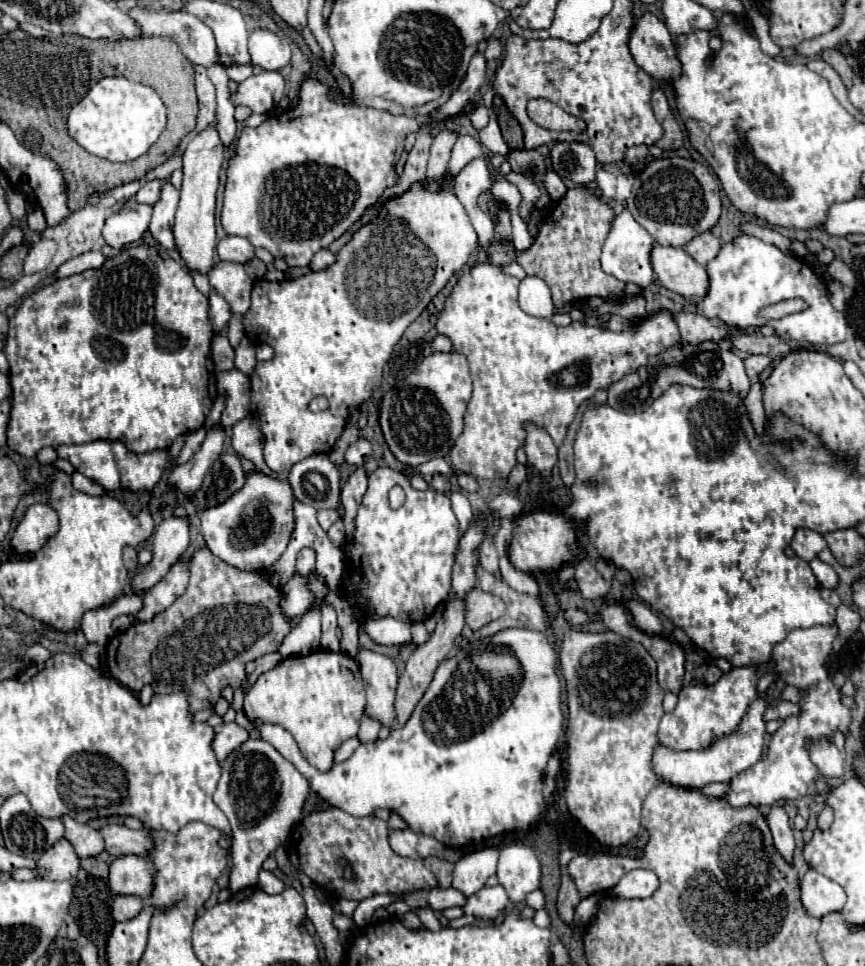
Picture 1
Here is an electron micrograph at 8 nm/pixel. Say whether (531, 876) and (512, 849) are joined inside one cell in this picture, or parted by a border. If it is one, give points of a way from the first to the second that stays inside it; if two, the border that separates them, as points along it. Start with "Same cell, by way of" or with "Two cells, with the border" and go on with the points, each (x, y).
Same cell, by way of (527, 864)

